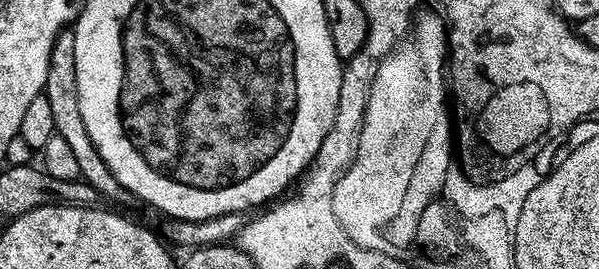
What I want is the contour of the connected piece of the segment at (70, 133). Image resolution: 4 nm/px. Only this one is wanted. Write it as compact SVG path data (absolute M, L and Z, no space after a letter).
M72 28L62 29L51 47L51 63L47 63L47 79L43 96L50 104L51 115L55 118L56 136L67 139L67 143L73 149L75 160L79 163L80 180L95 187L95 191L102 198L110 197L113 201L130 200L131 194L122 187L119 179L115 179L115 175L111 175L95 143L91 143L91 135L87 135L87 126L83 123L83 115L79 111L79 87L75 79L75 32Z

